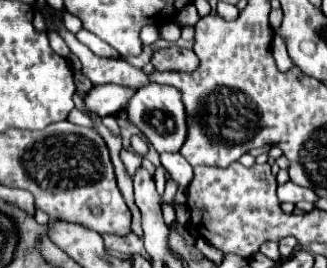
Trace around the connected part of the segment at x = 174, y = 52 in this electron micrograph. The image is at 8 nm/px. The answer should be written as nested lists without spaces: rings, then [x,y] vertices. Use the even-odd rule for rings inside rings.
[[[168,47],[168,49],[160,49],[154,53],[152,57],[152,65],[158,71],[184,71],[184,73],[192,73],[198,69],[200,59],[196,57],[196,53],[192,49],[182,49],[182,47]]]

